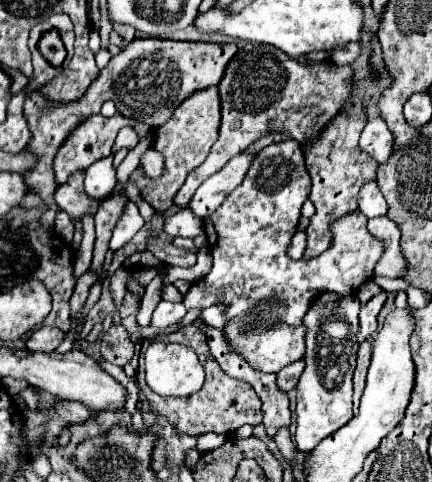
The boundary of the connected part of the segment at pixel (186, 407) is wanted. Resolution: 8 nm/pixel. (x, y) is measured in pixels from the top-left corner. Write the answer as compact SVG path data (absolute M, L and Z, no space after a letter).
M190 323L188 327L180 329L178 333L172 333L172 335L158 335L156 340L168 341L168 343L180 343L180 345L188 345L192 347L198 357L200 357L200 363L204 365L204 371L206 371L206 381L204 381L204 387L202 391L198 391L196 395L190 395L190 397L160 397L156 395L152 389L146 387L146 379L144 379L144 364L145 364L145 352L147 347L151 343L151 339L144 339L142 341L142 348L139 357L138 375L136 375L136 381L140 385L140 391L144 393L148 405L152 411L156 411L158 415L166 417L180 433L188 433L188 435L202 435L202 433L234 433L238 427L242 425L260 425L262 423L262 401L260 397L256 395L256 391L246 383L246 381L238 381L230 375L226 375L220 365L216 363L216 359L210 355L208 351L208 345L206 345L206 337L200 333L198 325L196 323Z

